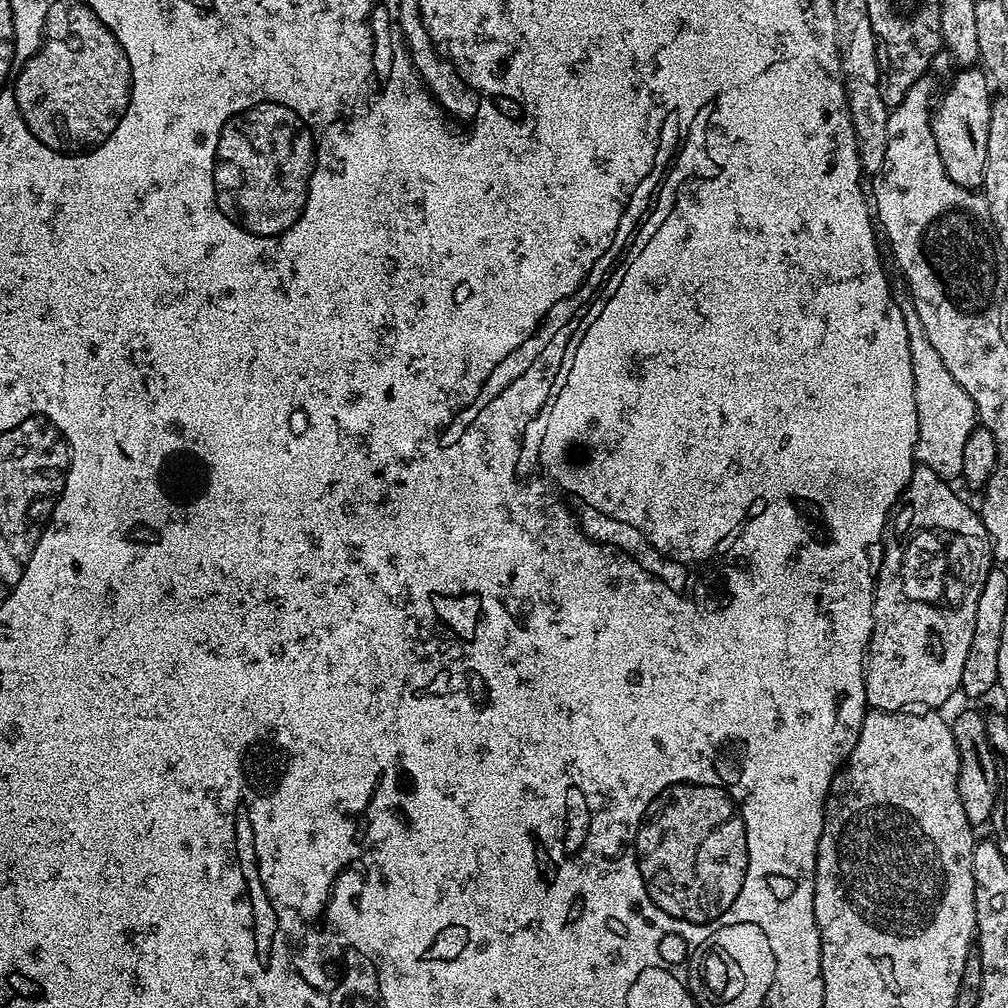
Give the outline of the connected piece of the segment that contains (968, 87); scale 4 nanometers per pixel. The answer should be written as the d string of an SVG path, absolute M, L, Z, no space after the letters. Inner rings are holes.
M968 66L963 70L957 71L953 75L952 83L948 85L945 93L940 98L939 104L936 106L932 114L932 129L934 130L934 140L938 142L938 154L942 154L942 166L946 166L946 174L950 174L950 178L954 182L958 182L963 188L971 188L980 190L984 187L984 171L986 170L986 138L990 134L990 110L994 99L994 88L988 79L987 72L980 66Z

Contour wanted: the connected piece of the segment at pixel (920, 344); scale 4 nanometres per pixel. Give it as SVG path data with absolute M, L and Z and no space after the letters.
M911 302L901 303L900 309L906 318L906 330L910 334L910 360L914 362L914 398L918 410L918 442L916 459L934 474L952 482L960 476L956 470L956 452L952 452L952 382L954 374L946 370L938 350L930 346L930 338L922 330L915 306Z

